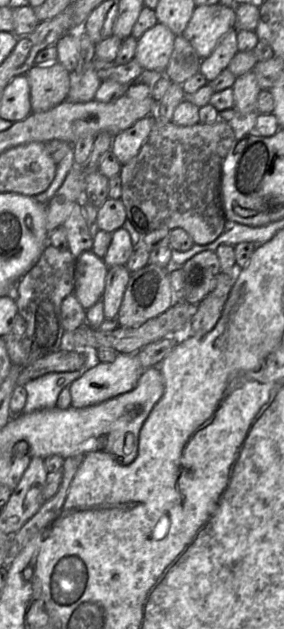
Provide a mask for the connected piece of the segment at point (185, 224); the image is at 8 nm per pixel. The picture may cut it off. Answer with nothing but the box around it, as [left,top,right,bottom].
[121,120,237,244]

